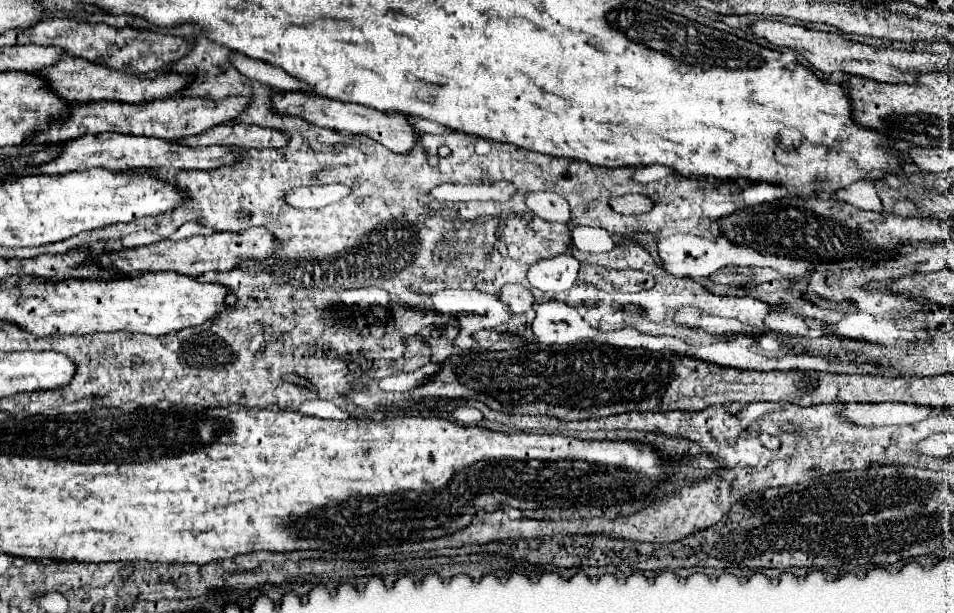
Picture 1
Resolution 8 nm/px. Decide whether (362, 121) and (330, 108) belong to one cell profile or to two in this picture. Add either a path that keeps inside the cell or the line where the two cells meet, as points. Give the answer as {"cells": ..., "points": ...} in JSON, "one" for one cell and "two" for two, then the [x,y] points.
{"cells":"one","points":[[346,118]]}

